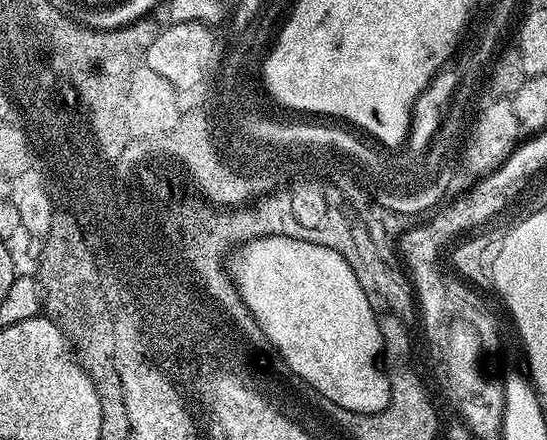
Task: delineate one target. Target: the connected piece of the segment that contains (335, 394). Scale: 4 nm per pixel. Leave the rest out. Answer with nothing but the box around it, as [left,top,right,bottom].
[233,235,391,415]

